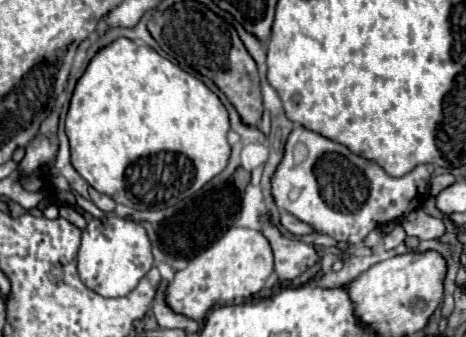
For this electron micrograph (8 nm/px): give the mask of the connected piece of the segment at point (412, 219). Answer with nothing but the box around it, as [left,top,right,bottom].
[401,208,445,240]

